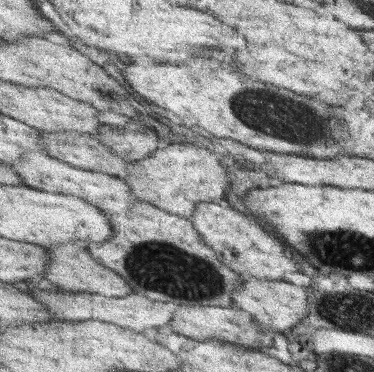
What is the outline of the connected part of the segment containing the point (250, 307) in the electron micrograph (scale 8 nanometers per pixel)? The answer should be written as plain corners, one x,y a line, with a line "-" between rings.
244,276
243,282
235,290
233,299
234,308
253,314
258,324
270,324
272,330
287,332
300,328
303,320
309,316
309,295
311,289
304,286
296,286
283,280
260,279
254,276

